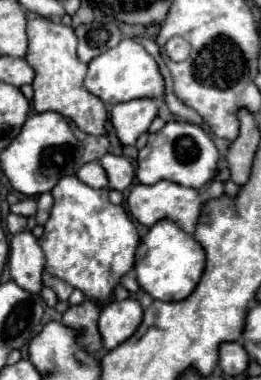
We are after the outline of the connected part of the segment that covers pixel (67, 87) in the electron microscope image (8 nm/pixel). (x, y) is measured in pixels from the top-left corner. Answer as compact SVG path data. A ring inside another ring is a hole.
M32 17L28 21L28 53L26 61L34 69L34 109L38 113L44 111L56 111L64 117L68 117L72 123L76 123L78 129L92 135L104 135L104 123L108 117L106 105L86 91L84 77L88 67L78 59L76 55L76 35L72 27L66 27L58 21L48 21L44 17Z

